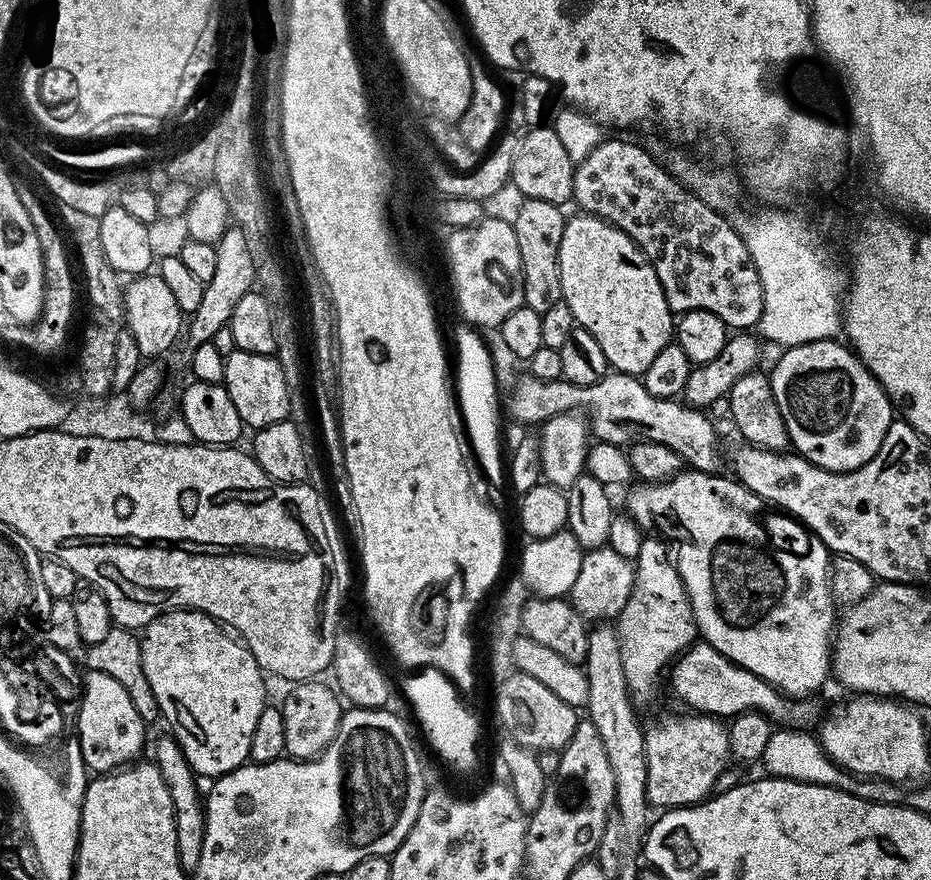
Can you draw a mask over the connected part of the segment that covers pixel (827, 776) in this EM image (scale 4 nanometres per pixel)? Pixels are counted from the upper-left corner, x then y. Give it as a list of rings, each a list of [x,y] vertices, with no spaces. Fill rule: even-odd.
[[[776,730],[770,742],[766,742],[766,750],[762,757],[764,772],[770,776],[781,776],[787,780],[801,780],[807,784],[830,784],[842,788],[846,792],[855,792],[863,800],[874,800],[881,804],[897,803],[897,785],[871,778],[853,779],[851,775],[842,774],[841,768],[835,764],[820,747],[817,737],[808,730]]]

